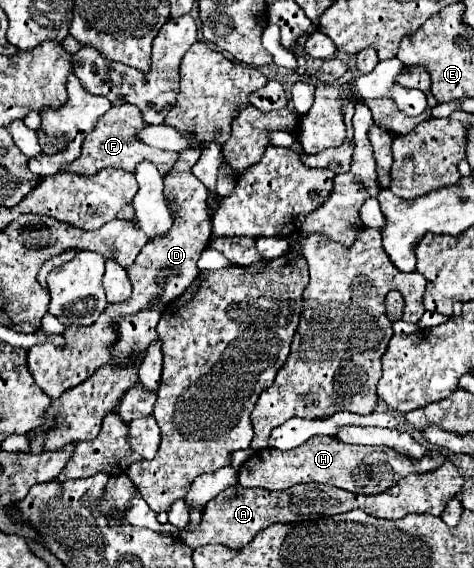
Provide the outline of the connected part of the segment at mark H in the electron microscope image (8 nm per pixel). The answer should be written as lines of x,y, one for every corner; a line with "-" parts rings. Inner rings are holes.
311,436
301,446
281,452
277,448
259,450
239,468
239,484
245,488
265,488
265,490
285,490
295,484
329,484
343,488
353,494
381,494
387,488
395,486
407,474
427,474
441,468
447,462
447,456
439,450
431,450
425,458
407,458
387,446
353,446
345,444
333,436
-
357,468
369,468
355,472

